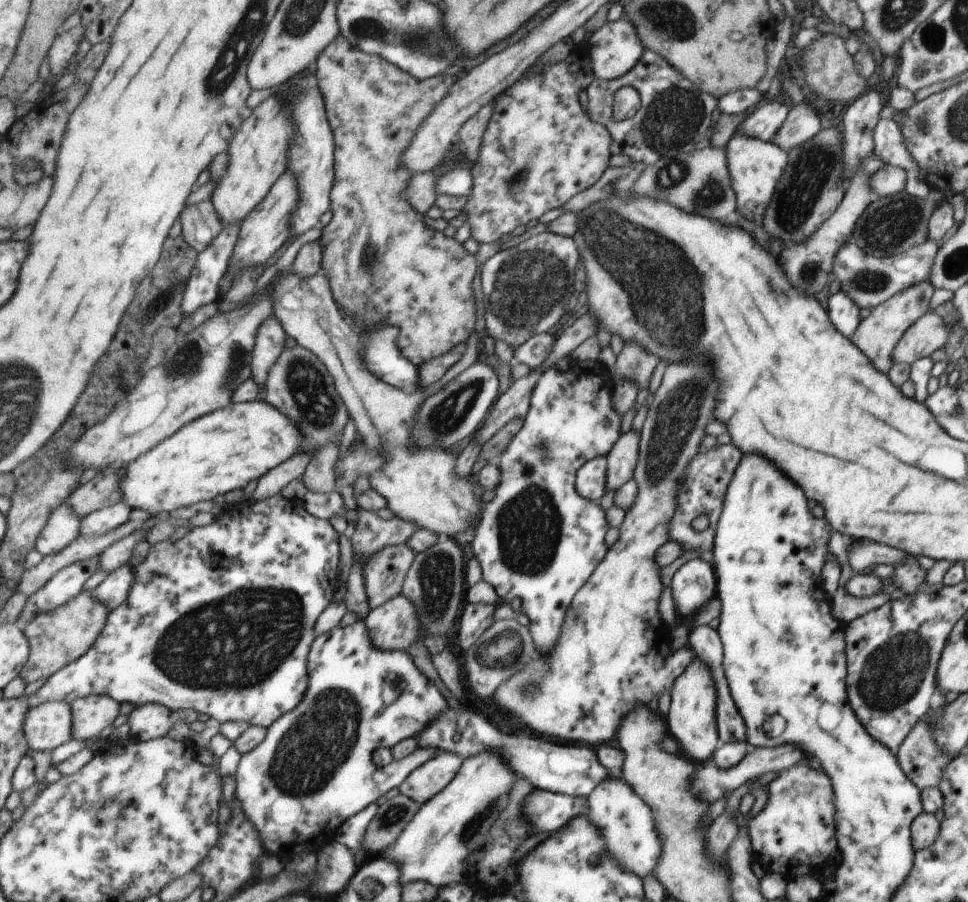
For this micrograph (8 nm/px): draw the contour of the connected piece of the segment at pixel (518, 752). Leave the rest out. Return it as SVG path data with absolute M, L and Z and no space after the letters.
M448 707L446 712L432 721L422 733L416 737L419 748L432 751L455 753L460 756L477 756L478 754L500 754L500 758L508 758L512 768L516 766L518 776L524 776L533 788L543 789L572 797L586 797L595 790L598 782L610 778L610 772L602 768L596 760L596 752L586 746L557 743L556 740L532 738L532 736L514 736L502 734L494 726L490 726L482 715L470 710L458 710Z

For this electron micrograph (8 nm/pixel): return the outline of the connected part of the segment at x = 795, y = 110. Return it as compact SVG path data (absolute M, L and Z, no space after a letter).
M808 104L792 106L786 121L769 143L788 152L816 137L820 133L820 128L820 120Z

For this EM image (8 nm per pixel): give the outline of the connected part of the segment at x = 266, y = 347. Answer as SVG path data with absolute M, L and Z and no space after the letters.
M270 318L259 331L259 339L255 349L255 361L252 364L253 380L262 388L263 392L268 385L268 378L272 368L284 355L288 342L286 327L277 318Z

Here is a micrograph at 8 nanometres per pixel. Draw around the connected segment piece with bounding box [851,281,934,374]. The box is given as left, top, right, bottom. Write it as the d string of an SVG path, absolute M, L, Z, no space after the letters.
M929 281L922 282L917 286L912 286L910 289L902 293L892 296L892 299L886 300L882 305L872 310L868 318L861 320L858 329L851 337L852 343L871 360L876 370L886 374L895 364L893 354L895 347L903 339L903 335L914 322L919 321L923 317L924 312L930 308L930 298L932 298L932 283Z

